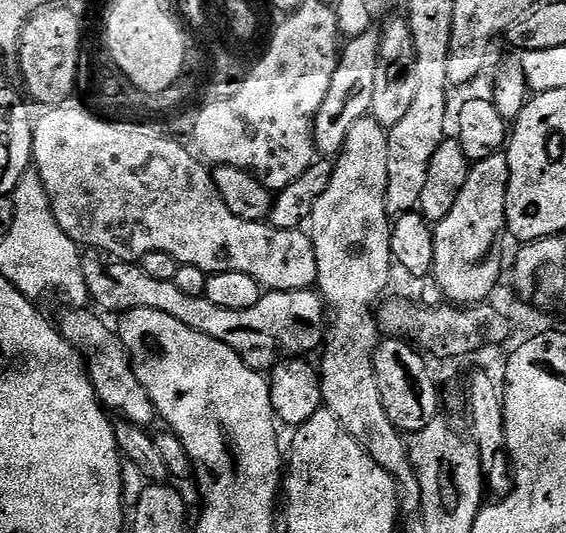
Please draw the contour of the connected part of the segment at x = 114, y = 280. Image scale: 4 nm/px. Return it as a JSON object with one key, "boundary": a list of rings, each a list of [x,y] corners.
{"boundary":[[[98,252],[83,254],[83,275],[90,301],[96,302],[100,311],[108,310],[114,316],[122,316],[137,308],[165,312],[165,316],[173,316],[173,320],[181,320],[181,324],[205,336],[213,336],[213,340],[221,340],[221,344],[233,348],[233,352],[237,352],[249,368],[260,372],[270,372],[277,363],[286,362],[289,358],[310,355],[310,350],[318,351],[324,345],[325,331],[329,326],[325,303],[314,289],[273,290],[264,293],[253,308],[238,310],[217,308],[217,304],[205,296],[188,296],[177,288],[175,281],[152,280],[145,276],[142,265],[121,262]]]}

